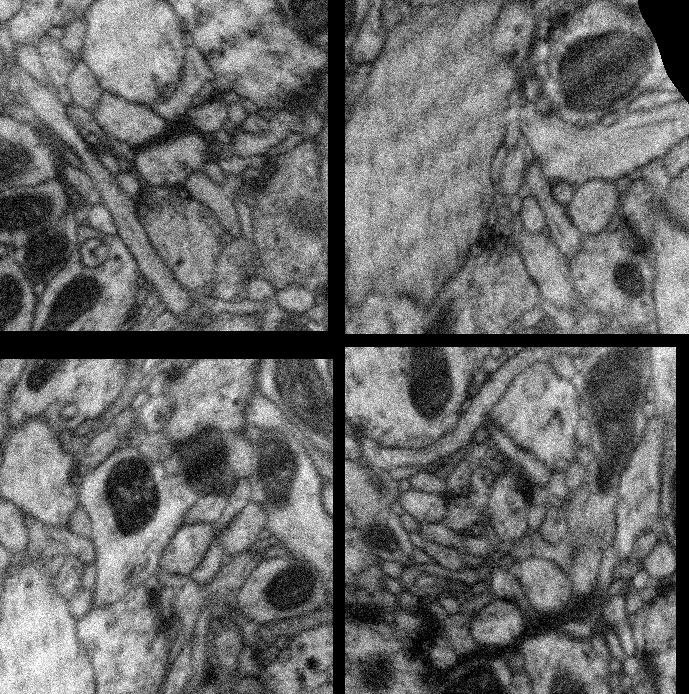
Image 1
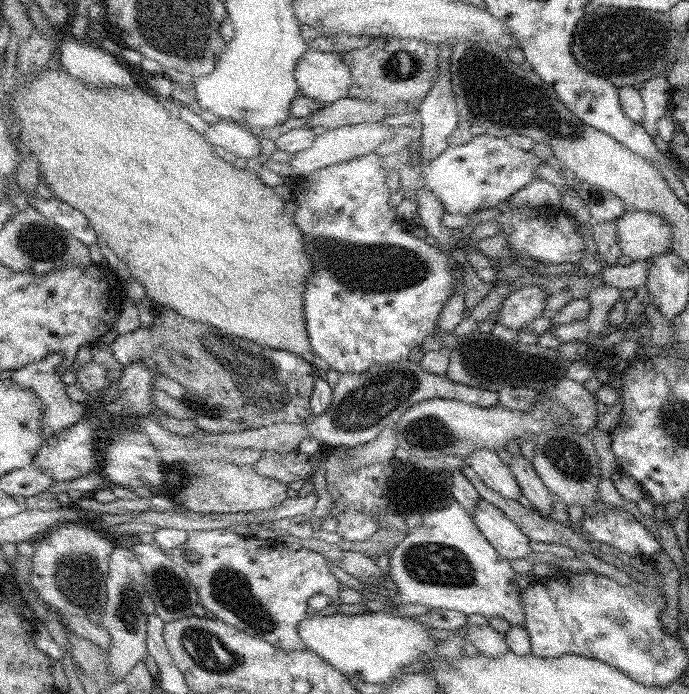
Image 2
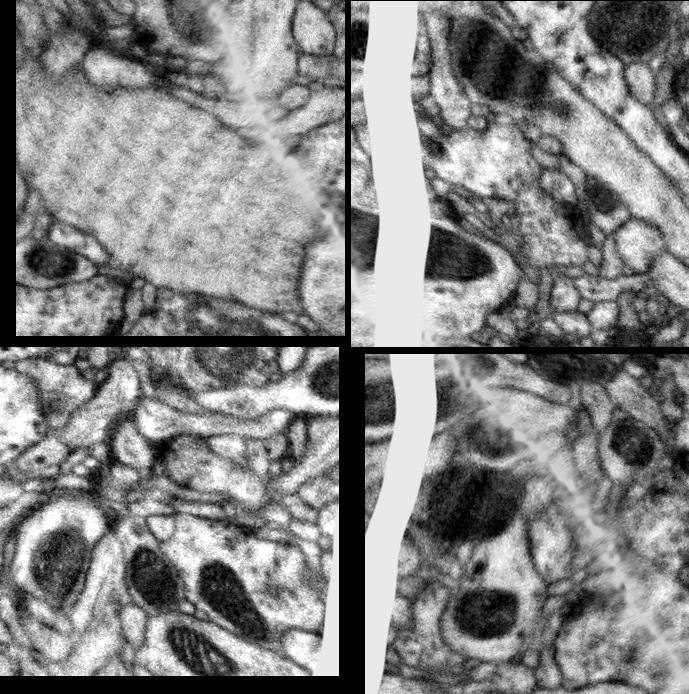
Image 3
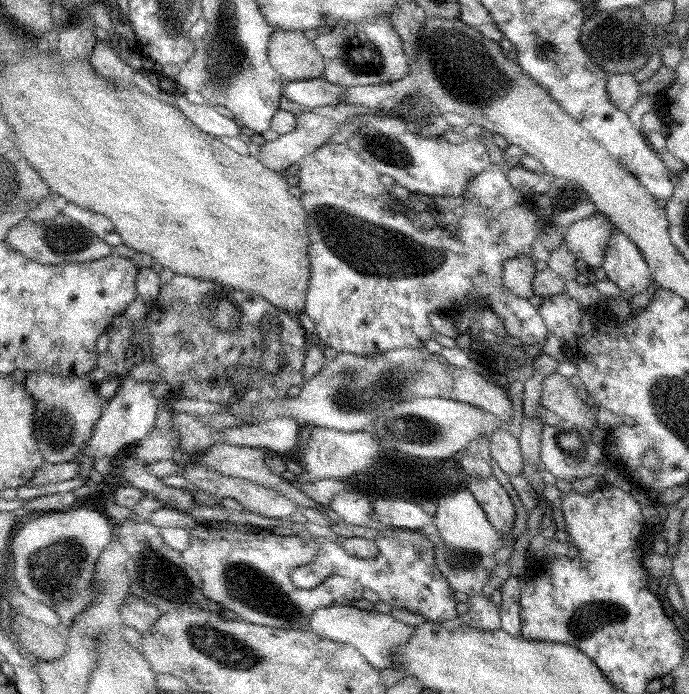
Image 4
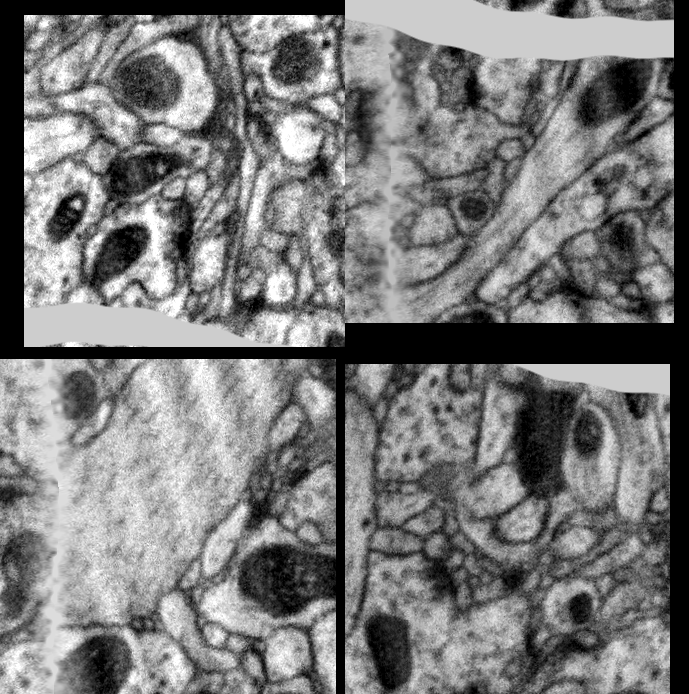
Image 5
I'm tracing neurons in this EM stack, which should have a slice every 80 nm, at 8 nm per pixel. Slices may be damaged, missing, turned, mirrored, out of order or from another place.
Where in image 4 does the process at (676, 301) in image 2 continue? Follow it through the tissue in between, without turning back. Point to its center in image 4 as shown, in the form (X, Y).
(623, 264)

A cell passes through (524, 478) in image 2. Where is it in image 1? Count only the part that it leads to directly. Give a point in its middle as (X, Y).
(190, 600)

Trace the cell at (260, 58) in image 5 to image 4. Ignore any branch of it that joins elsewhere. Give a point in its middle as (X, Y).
(72, 427)

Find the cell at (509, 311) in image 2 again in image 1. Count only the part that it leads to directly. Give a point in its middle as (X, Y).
(423, 507)

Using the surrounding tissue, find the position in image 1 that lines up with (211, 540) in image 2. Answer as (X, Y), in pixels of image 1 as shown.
(120, 257)

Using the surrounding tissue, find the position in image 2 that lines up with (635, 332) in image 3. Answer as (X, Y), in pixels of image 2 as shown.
(604, 334)

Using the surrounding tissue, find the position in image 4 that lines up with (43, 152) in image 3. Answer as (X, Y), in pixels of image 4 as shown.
(53, 142)

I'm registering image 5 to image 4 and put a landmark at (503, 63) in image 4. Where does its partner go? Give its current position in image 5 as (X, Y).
(609, 134)

